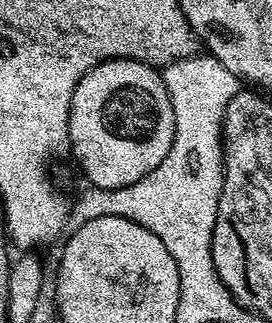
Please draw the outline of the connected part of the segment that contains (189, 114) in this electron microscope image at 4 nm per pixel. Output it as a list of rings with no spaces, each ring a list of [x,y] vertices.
[[[192,54],[180,60],[174,60],[173,63],[162,65],[161,68],[165,90],[173,102],[175,137],[173,146],[169,146],[169,154],[165,154],[165,158],[161,158],[161,166],[157,166],[151,172],[151,230],[153,230],[153,234],[157,234],[157,238],[161,238],[161,242],[165,242],[165,250],[169,250],[169,254],[173,254],[173,256],[207,256],[207,236],[211,236],[211,220],[215,220],[215,192],[220,192],[223,188],[223,119],[229,102],[241,90],[241,81],[238,76],[233,74],[233,70],[225,70],[225,66],[221,66],[221,62],[217,62],[217,58],[213,55],[199,55]]]

